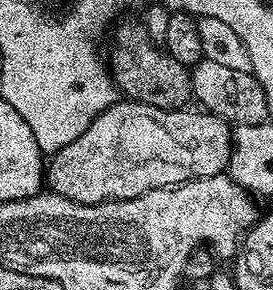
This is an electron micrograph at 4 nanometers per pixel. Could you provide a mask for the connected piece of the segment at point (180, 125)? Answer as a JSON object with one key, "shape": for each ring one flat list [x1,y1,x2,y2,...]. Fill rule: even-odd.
{"shape":[[115,101,105,112,101,112,101,116,91,121,89,128,85,128,85,132,81,132,73,144,65,144,65,148,50,155,45,170,45,182,50,193,92,206,98,202,114,202,117,198,136,198,147,190,180,186,195,178,224,173,231,165,232,123,202,109,191,109,166,110,153,108,144,102]]}

